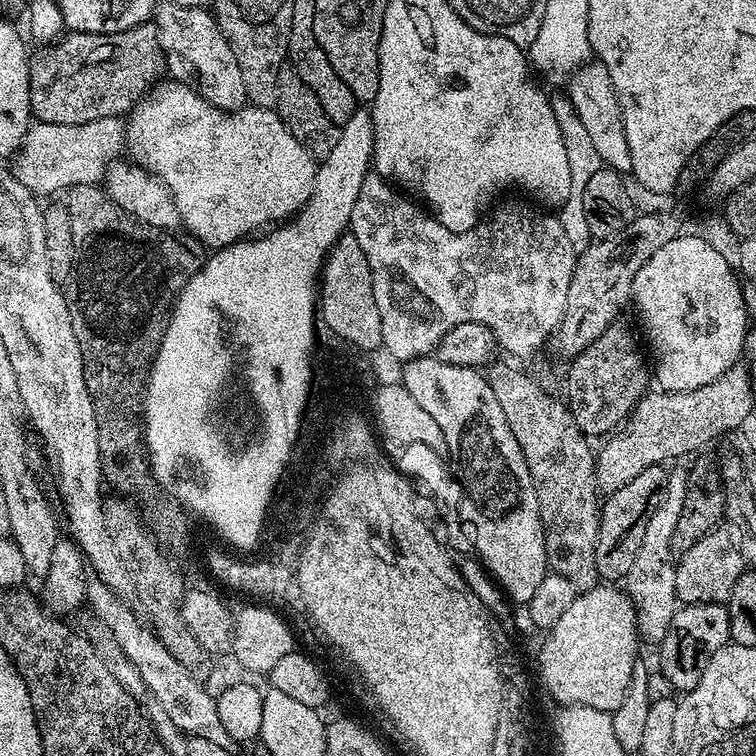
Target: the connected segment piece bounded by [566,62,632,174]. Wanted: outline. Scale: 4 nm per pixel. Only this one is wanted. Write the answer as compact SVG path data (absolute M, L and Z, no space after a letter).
M599 62L581 64L566 81L568 100L596 151L599 163L606 168L613 168L621 174L631 173L630 146L626 142L626 126L622 118L622 110L618 102L618 94L614 90L614 82L610 82L610 70Z

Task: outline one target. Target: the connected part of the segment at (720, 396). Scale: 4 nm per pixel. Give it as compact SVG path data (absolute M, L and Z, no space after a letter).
M737 362L730 366L730 370L726 370L726 374L718 374L714 382L706 382L706 386L698 390L649 391L632 409L632 414L623 427L615 434L609 435L601 443L605 444L598 448L597 489L604 494L622 490L622 486L642 474L646 466L664 464L675 456L691 457L707 449L704 447L711 440L716 440L727 432L735 433L742 426L742 422L746 422L746 414L754 411L752 388L754 382L748 373L747 363Z

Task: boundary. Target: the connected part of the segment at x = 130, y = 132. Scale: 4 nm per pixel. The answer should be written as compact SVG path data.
M171 78L161 79L149 88L144 101L148 106L154 106L152 110L164 112L139 112L133 108L127 113L127 155L132 155L131 159L139 167L158 177L170 190L178 206L181 225L185 229L188 227L187 235L199 241L205 249L225 248L237 240L259 233L265 226L287 221L295 217L310 198L318 167L317 157L311 156L306 146L290 134L275 110L245 106L235 112L225 112L202 98L191 84L181 84Z

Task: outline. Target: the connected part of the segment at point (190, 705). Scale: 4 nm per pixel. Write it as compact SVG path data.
M96 578L88 585L87 603L90 608L92 604L97 616L116 639L116 644L120 647L117 648L119 655L124 656L138 670L141 685L152 691L152 696L156 699L155 707L164 712L166 718L170 718L170 722L174 722L174 726L178 726L178 730L185 736L206 738L206 742L214 742L214 746L222 746L222 750L235 753L238 741L230 736L226 726L222 726L222 718L218 718L216 696L200 685L201 677L197 673L182 666L182 662L178 662L178 658L174 658L174 654L162 646L156 633L135 611L132 613L128 609L129 601Z

